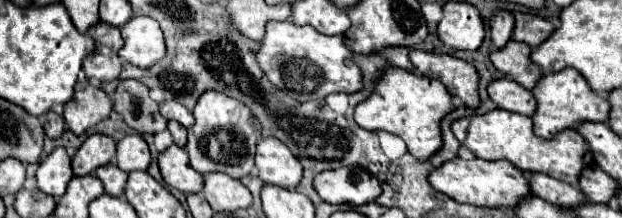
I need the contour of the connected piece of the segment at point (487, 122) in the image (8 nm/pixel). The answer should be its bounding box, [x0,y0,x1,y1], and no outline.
[451,109,593,185]

